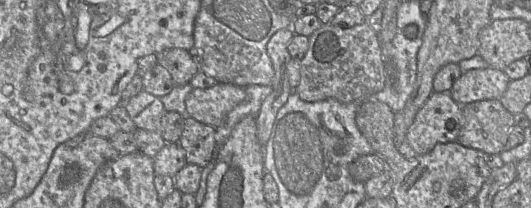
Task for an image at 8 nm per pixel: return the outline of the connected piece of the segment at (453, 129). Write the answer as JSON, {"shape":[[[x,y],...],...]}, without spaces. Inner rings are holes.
{"shape":[[[433,92],[408,128],[406,141],[417,155],[424,155],[437,144],[458,142],[461,126],[462,106],[449,93]]]}

